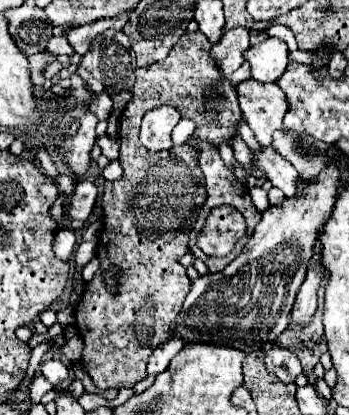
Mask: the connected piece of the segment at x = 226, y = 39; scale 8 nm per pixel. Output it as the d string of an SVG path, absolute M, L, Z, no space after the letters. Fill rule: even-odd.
M235 27L231 31L227 31L221 37L221 43L217 43L211 49L211 57L219 63L221 73L225 77L229 77L233 71L237 71L241 67L241 63L245 61L243 53L249 49L249 29L245 27Z

